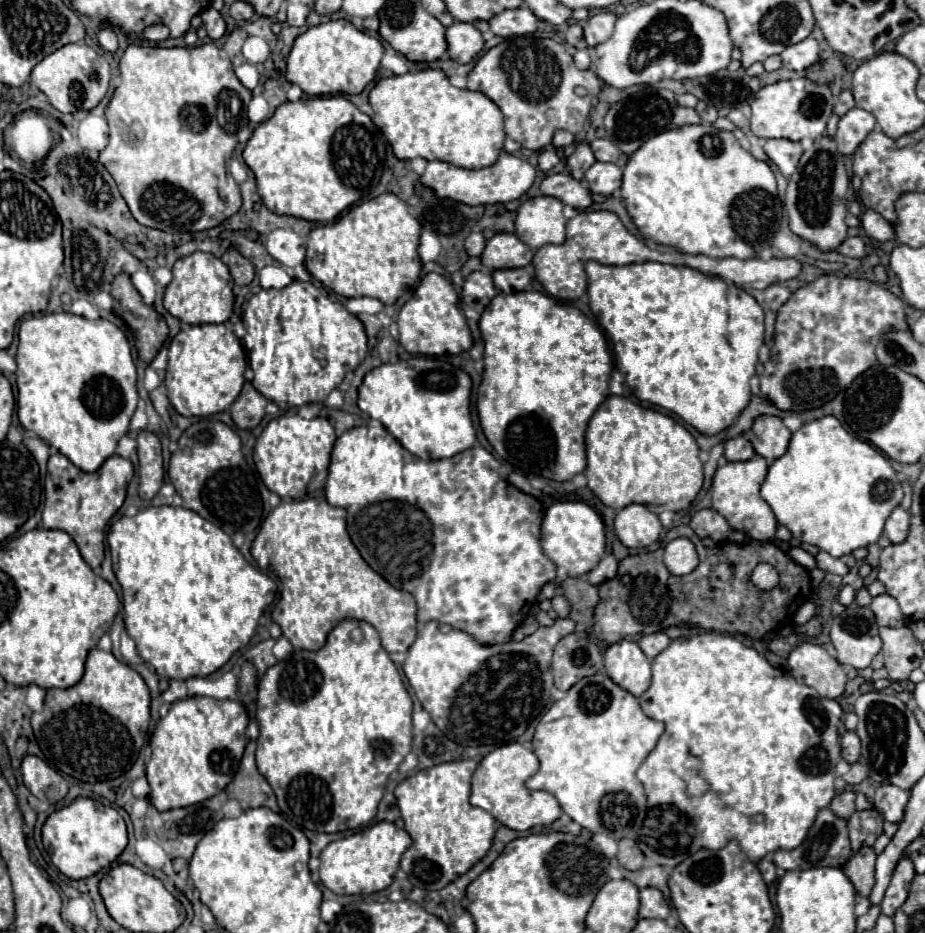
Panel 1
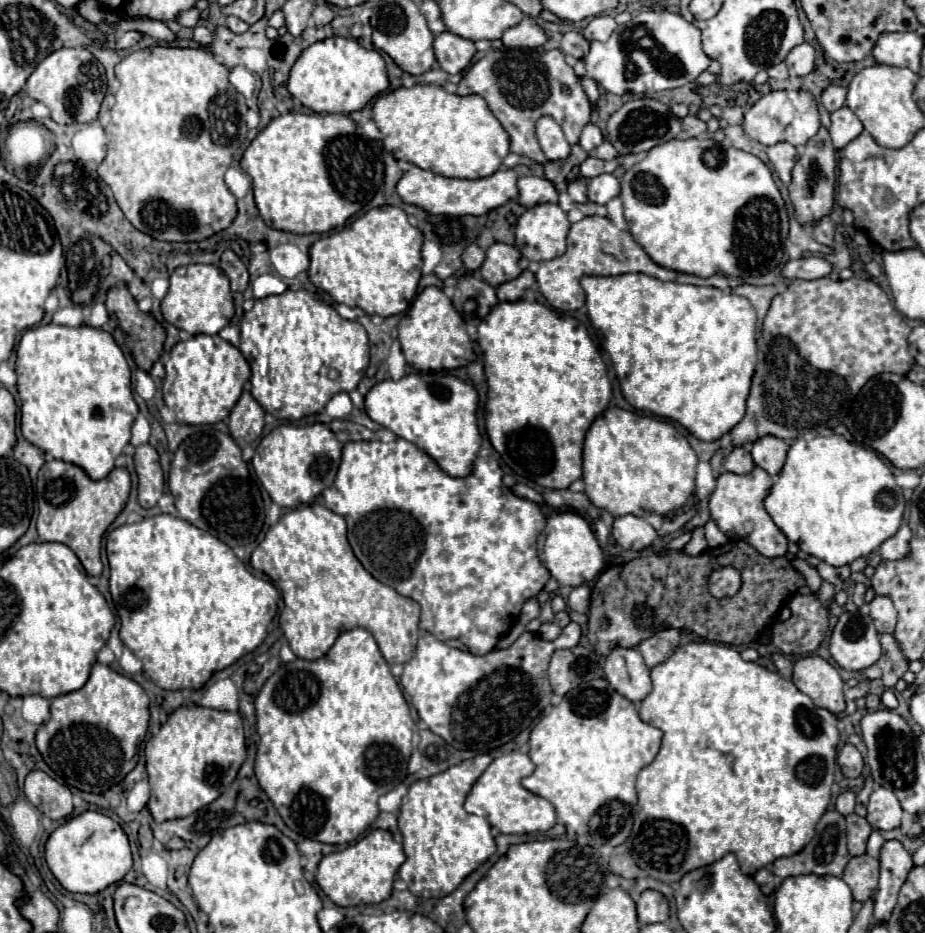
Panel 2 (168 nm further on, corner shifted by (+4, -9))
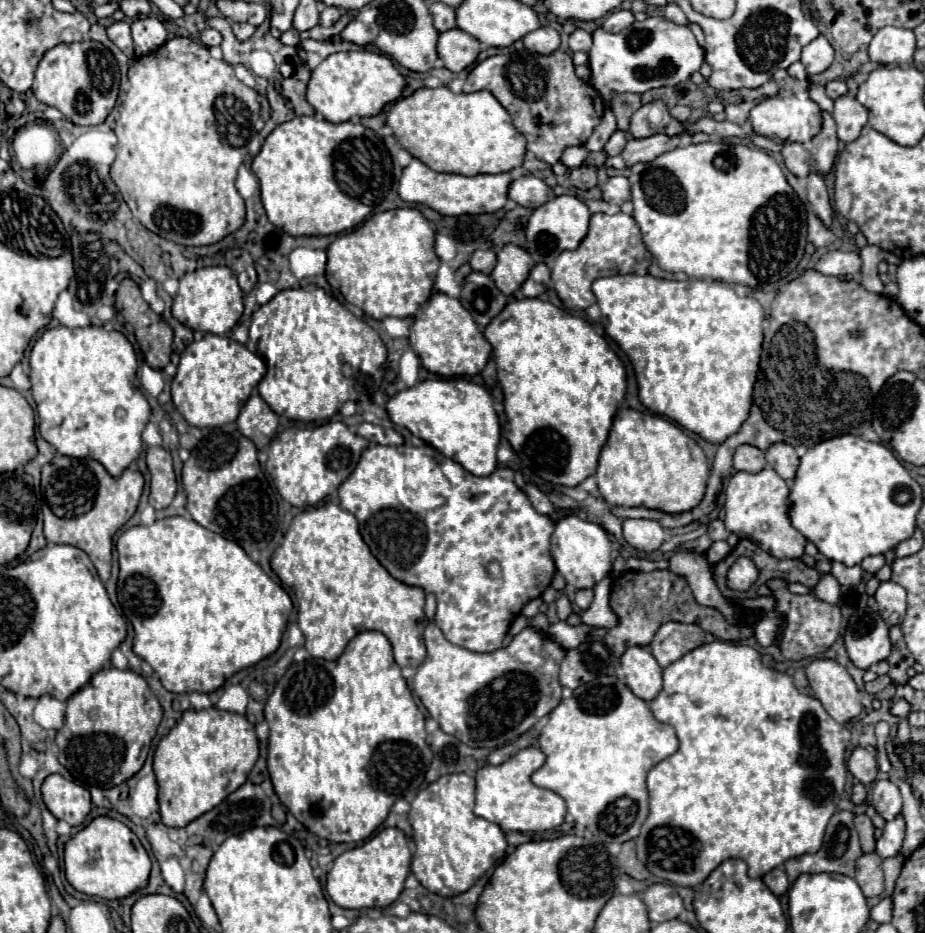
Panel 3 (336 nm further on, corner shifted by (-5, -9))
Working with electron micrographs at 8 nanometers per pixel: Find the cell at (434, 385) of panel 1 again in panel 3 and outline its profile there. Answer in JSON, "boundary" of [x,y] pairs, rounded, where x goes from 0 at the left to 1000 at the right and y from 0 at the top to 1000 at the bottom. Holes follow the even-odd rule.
{"boundary":[[[499,405],[458,407],[419,429],[422,450],[441,459],[448,467],[471,480],[476,487],[493,493],[515,510],[528,510],[536,504],[541,450],[532,424],[525,416]]]}

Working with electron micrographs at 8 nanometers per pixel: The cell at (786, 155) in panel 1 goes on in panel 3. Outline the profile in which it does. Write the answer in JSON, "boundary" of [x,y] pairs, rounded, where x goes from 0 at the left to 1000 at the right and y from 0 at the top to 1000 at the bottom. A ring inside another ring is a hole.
{"boundary":[[[850,152],[845,159],[845,167],[848,167],[848,176],[850,180],[863,189],[863,191],[871,191],[876,184],[876,165],[874,161],[863,154],[863,152]]]}

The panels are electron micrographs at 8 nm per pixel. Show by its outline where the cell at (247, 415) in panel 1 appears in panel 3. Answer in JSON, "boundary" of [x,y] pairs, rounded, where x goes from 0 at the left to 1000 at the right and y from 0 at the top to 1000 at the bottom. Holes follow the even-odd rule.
{"boundary":[[[275,418],[268,431],[264,433],[257,450],[255,450],[257,461],[268,467],[279,482],[285,482],[298,459],[301,459],[301,446],[294,442],[294,437],[281,427],[281,422]]]}

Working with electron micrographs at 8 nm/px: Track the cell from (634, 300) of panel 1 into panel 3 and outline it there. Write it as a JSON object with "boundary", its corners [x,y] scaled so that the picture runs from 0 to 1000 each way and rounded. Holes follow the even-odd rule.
{"boundary":[[[668,294],[646,298],[640,304],[655,358],[668,367],[685,392],[692,431],[703,442],[726,448],[770,476],[781,476],[798,463],[813,435],[813,416],[824,379],[824,347],[830,347],[832,339],[826,339],[815,311],[825,313],[825,305],[822,310],[800,308],[795,313],[791,307],[772,300],[714,300],[703,294]]]}

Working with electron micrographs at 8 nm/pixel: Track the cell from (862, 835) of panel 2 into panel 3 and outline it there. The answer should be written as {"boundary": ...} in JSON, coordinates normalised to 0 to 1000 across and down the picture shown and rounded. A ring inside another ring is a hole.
{"boundary":[[[928,872],[923,877],[923,883],[925,883],[925,890],[930,894],[930,905],[932,905],[932,911],[934,913],[945,913],[945,907],[947,907],[947,900],[945,900],[945,885],[941,881],[941,877],[936,872]]]}

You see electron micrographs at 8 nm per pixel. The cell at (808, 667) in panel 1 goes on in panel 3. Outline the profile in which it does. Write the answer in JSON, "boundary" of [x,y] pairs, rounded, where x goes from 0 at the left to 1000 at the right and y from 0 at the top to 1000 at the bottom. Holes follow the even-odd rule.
{"boundary":[[[880,707],[871,716],[871,727],[891,761],[904,774],[915,776],[932,763],[930,742],[921,725],[904,707]]]}

